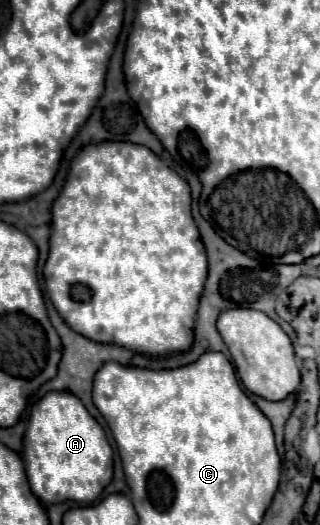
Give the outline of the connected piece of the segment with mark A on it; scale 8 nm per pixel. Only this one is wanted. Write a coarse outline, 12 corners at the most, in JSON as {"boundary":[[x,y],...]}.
{"boundary":[[84,404],[32,406],[22,460],[44,504],[94,502],[112,448]]}

